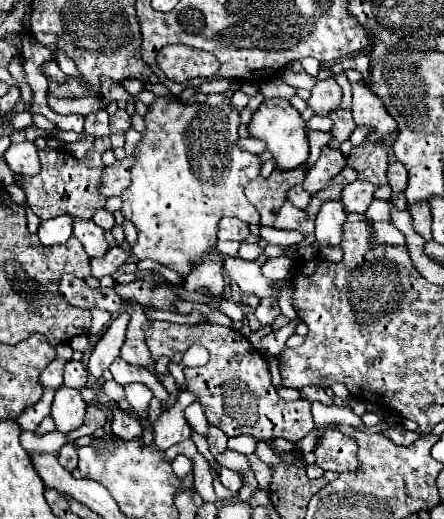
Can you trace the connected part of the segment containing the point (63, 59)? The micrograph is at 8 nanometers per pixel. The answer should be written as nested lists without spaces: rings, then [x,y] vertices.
[[[57,52],[55,54],[55,58],[57,58],[57,64],[59,64],[59,68],[67,74],[67,76],[73,76],[73,78],[81,78],[81,74],[79,74],[79,70],[75,68],[75,64],[73,64],[73,60],[71,58],[67,58],[63,52]]]

